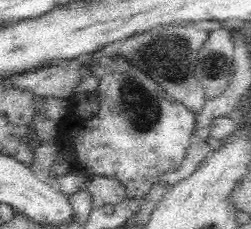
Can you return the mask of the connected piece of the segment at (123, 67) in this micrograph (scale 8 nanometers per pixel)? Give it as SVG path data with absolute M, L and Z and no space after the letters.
M107 47L101 52L87 56L86 71L98 79L94 90L97 110L93 116L82 116L82 118L80 116L80 128L88 130L90 136L80 136L78 146L74 150L78 150L80 166L86 174L118 180L125 186L128 198L143 199L161 174L173 171L182 164L186 150L195 142L193 134L195 116L182 103L168 96L168 93L146 72L128 63L128 60L117 56L116 53L112 53L111 49Z

